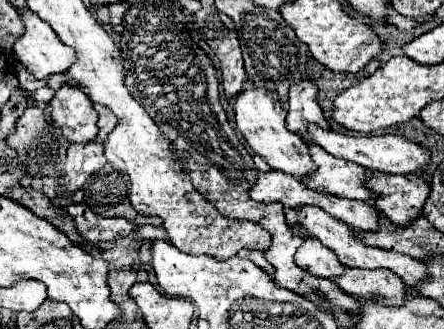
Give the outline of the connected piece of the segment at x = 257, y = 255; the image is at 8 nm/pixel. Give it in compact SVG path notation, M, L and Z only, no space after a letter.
M247 249L247 251L241 251L241 255L245 255L249 261L253 261L257 267L261 267L265 273L273 275L273 267L267 263L267 259L263 257L261 251L251 251L251 249Z

